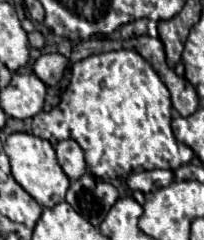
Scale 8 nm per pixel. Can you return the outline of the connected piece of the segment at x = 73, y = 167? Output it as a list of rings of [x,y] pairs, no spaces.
[[[59,141],[55,145],[55,153],[57,153],[57,161],[59,161],[61,169],[65,171],[65,175],[69,179],[79,179],[85,173],[83,149],[79,149],[79,145],[75,145],[75,141]]]

